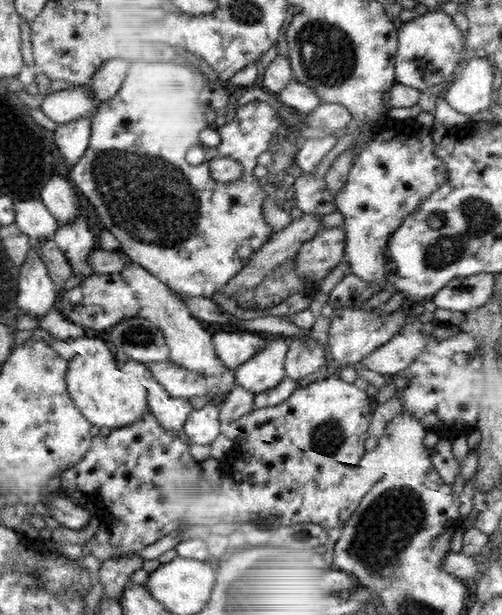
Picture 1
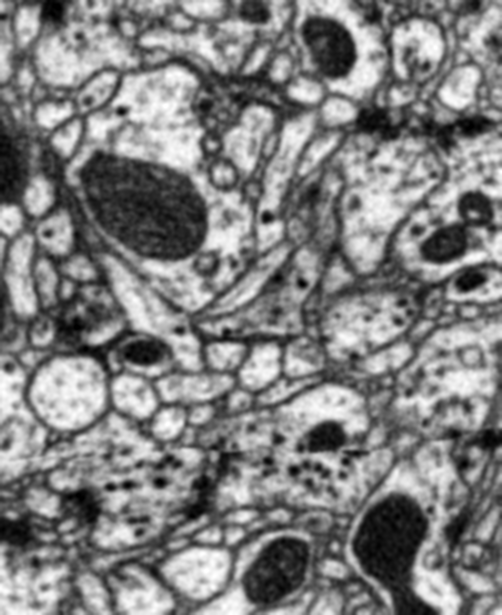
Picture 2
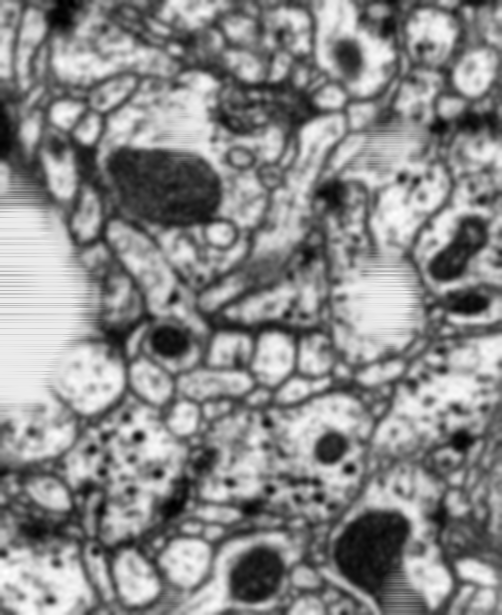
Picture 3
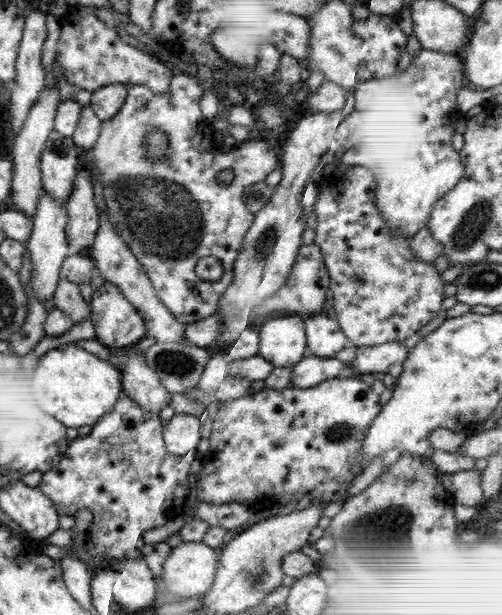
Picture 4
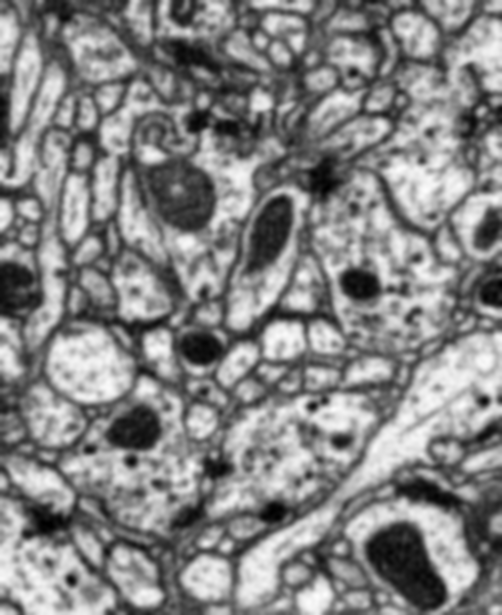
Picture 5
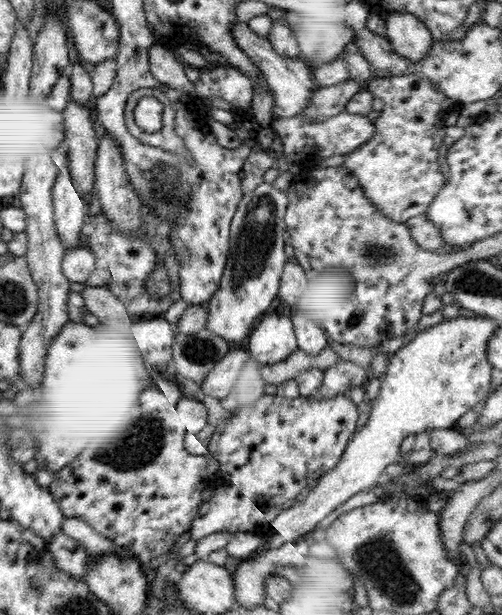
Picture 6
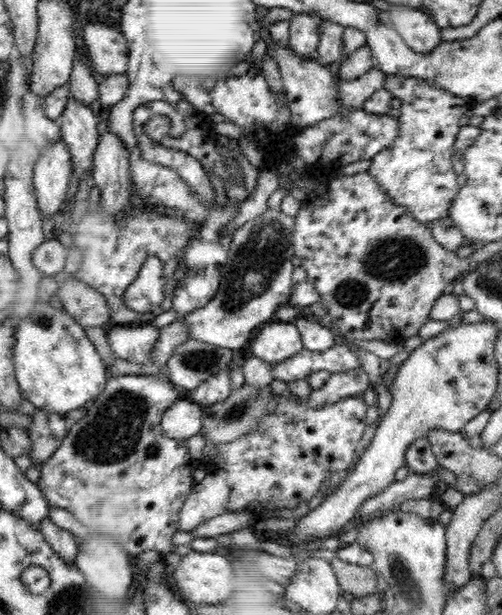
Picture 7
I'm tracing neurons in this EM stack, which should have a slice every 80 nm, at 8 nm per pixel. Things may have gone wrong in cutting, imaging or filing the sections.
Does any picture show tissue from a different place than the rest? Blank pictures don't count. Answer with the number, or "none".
none

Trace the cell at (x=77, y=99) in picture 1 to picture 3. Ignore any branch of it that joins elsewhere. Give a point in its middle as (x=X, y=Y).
(x=63, y=113)

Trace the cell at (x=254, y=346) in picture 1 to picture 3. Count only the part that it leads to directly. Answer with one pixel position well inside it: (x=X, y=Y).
(x=234, y=349)

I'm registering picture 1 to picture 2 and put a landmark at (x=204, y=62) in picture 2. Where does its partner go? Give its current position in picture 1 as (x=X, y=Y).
(x=207, y=61)

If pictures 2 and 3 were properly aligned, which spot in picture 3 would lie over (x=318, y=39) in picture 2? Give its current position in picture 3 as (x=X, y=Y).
(x=332, y=55)

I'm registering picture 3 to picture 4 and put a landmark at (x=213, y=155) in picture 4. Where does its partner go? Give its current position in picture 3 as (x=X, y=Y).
(x=228, y=136)

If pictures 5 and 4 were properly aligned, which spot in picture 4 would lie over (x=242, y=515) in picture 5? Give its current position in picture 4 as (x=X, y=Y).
(x=232, y=506)

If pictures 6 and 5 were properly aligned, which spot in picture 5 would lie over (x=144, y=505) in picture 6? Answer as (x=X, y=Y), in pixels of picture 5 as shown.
(x=149, y=492)

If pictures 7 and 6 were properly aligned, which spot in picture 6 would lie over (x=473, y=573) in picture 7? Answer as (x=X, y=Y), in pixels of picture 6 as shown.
(x=465, y=557)

